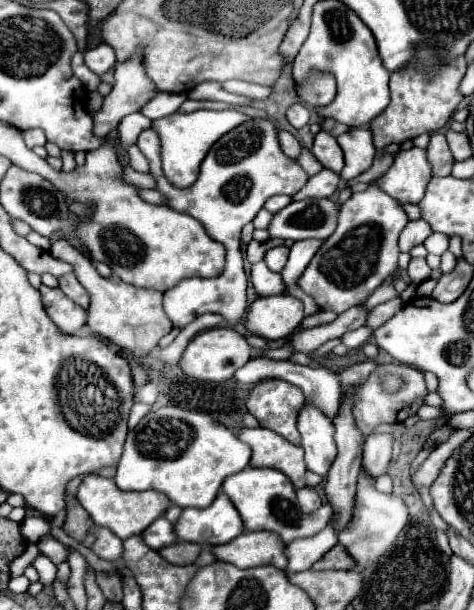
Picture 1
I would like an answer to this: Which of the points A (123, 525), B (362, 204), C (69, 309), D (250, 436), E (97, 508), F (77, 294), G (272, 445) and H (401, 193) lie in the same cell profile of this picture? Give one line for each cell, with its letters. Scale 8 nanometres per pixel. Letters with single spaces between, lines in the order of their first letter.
A E
B
C
D G
F
H

